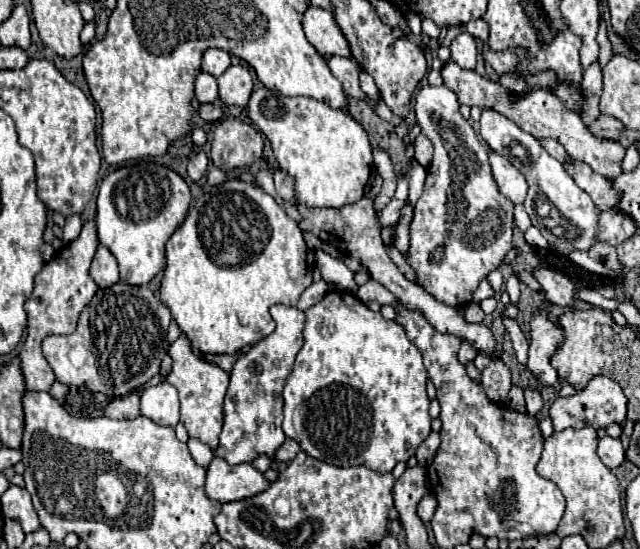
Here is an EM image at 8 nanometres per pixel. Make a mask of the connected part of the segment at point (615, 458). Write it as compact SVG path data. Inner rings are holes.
M612 436L600 438L598 456L608 468L614 468L614 466L622 464L624 462L624 446L622 446L620 438L612 438Z

